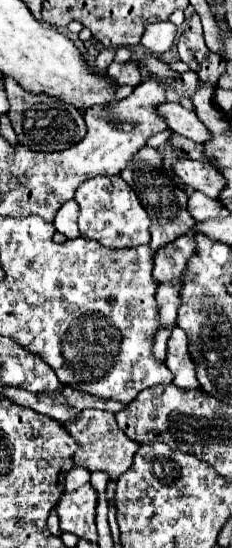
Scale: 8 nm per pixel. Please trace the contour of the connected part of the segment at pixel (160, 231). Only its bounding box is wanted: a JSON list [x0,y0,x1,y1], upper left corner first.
[119,146,195,252]

